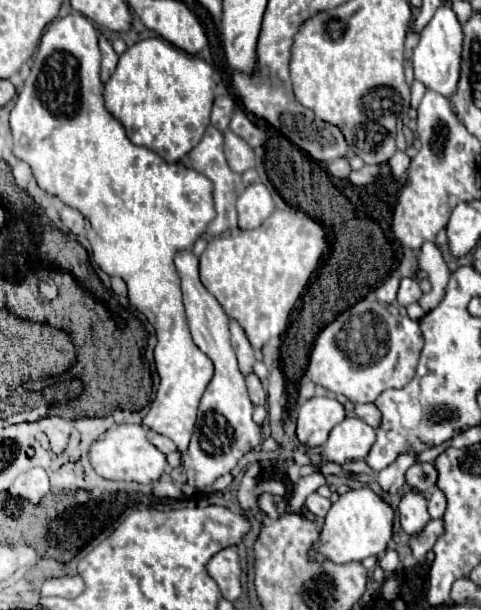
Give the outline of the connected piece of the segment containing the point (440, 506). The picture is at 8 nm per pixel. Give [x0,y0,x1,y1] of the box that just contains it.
[428,487,446,519]

